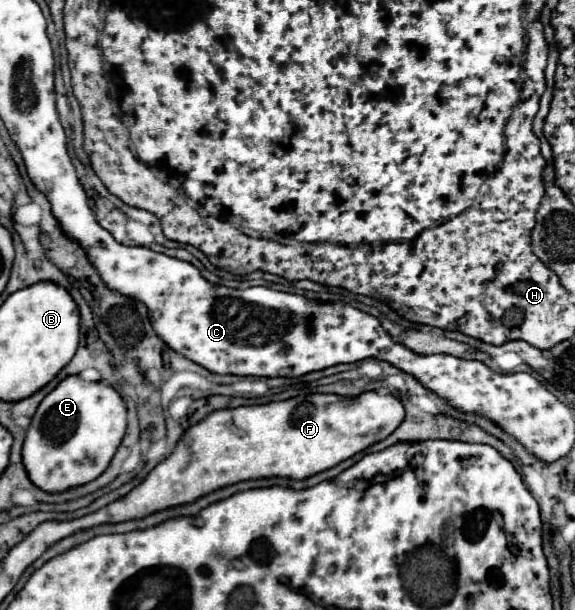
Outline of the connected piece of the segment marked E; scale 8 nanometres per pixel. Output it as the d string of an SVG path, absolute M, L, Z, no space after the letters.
M79 374L63 378L39 404L25 436L23 464L31 482L45 492L63 492L91 482L109 466L125 428L125 400L111 384L87 382Z

